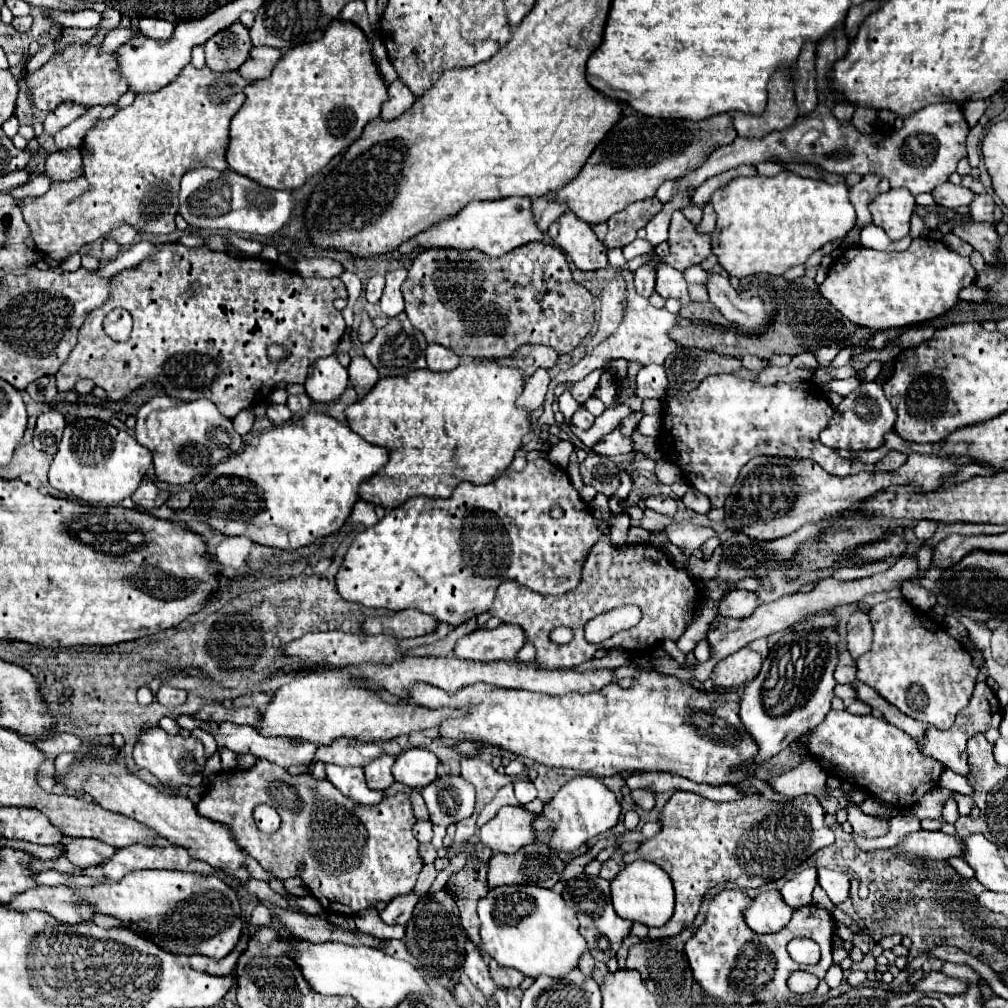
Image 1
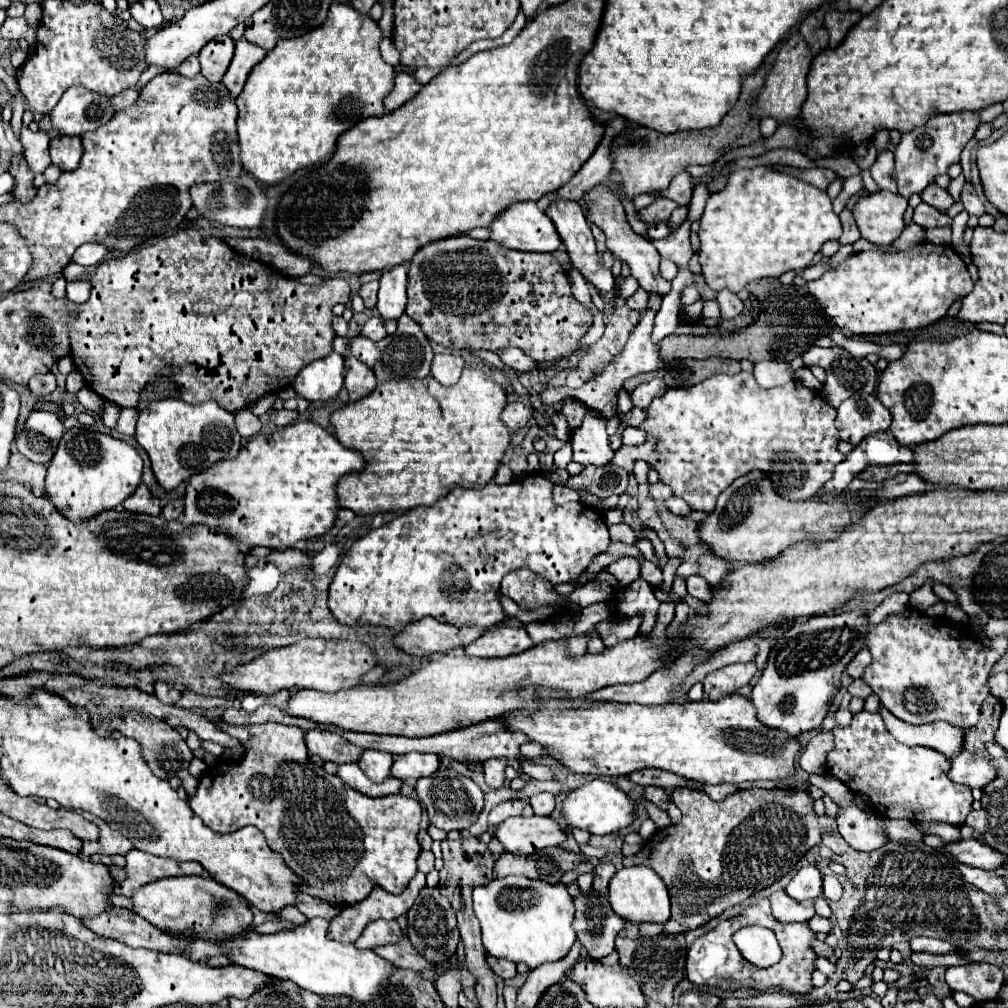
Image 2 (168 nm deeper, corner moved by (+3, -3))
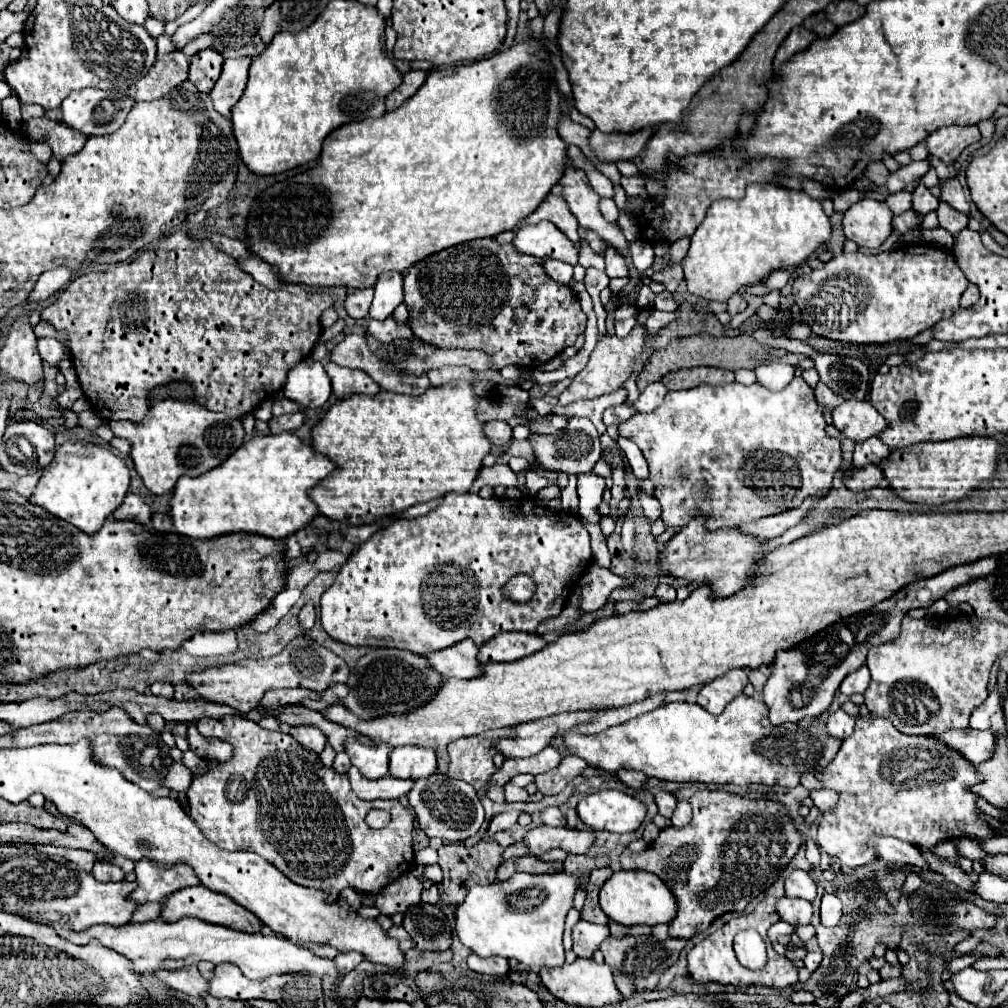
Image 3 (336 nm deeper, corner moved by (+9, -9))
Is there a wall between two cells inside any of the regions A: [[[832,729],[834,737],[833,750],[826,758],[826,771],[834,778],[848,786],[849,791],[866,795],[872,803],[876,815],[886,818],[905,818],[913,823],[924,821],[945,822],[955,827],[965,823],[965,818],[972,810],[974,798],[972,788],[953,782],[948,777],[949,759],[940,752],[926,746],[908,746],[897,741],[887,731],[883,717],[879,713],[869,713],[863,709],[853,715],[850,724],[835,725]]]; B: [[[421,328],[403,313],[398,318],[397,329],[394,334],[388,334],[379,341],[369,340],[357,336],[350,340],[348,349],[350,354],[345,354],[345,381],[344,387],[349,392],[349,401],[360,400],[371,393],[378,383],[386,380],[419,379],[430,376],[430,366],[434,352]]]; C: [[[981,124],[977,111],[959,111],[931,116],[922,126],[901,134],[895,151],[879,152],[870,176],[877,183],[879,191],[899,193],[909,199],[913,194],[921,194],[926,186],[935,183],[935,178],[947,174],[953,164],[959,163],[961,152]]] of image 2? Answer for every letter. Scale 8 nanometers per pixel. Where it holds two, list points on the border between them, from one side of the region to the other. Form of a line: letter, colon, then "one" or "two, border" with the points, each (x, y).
A: one
B: two, border (350, 354), (362, 361), (374, 373), (375, 379), (378, 382)
C: two, border (894, 152), (893, 179), (898, 192)

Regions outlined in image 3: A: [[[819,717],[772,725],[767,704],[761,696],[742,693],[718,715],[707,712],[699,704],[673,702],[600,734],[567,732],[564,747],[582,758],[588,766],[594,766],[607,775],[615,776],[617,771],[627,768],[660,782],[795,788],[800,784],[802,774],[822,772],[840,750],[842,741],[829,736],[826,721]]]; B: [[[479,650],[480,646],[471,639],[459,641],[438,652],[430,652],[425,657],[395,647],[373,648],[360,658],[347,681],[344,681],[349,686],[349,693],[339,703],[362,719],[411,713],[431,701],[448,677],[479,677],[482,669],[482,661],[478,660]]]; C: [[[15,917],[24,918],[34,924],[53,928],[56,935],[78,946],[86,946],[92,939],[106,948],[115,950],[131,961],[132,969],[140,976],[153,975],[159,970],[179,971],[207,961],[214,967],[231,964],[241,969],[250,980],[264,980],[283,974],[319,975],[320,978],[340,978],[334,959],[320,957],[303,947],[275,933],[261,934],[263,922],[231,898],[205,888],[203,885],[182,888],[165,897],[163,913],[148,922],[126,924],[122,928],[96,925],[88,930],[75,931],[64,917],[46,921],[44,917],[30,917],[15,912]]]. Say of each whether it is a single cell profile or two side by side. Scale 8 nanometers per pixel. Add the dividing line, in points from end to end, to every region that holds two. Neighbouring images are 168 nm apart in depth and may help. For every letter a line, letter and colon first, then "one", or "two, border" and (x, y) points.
A: one
B: two, border (425, 657), (427, 663), (446, 678)
C: two, border (159, 918), (172, 921), (183, 916), (194, 916), (232, 929), (259, 933)

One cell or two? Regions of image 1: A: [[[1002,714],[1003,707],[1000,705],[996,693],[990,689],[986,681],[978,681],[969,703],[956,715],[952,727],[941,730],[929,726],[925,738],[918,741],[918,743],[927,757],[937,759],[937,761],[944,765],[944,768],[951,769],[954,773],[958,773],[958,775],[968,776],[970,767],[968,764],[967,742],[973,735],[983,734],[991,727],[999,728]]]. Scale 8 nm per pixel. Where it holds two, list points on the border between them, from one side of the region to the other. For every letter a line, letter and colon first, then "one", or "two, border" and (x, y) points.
A: one

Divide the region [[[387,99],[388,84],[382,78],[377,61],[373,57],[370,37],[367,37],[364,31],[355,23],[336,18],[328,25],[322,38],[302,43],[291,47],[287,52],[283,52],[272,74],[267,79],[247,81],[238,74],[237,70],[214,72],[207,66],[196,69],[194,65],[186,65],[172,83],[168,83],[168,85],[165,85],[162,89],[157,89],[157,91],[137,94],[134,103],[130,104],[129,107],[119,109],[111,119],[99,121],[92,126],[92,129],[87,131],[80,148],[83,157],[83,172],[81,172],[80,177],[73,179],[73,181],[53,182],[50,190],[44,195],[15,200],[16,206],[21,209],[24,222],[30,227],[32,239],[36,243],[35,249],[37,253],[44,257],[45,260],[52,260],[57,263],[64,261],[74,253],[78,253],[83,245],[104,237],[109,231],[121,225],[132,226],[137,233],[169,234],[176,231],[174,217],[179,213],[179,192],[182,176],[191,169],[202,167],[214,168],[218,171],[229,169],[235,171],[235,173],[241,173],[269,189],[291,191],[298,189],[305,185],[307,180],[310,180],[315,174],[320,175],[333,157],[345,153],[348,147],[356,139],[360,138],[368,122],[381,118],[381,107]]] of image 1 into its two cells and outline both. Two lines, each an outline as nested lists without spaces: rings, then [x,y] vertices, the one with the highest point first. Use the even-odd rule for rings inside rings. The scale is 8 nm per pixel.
[[[336,18],[322,38],[283,52],[272,74],[248,84],[243,93],[245,103],[230,124],[228,168],[263,187],[292,191],[305,185],[315,174],[320,175],[333,157],[345,153],[360,138],[368,122],[381,118],[382,104],[388,99],[388,84],[373,57],[370,37],[355,23]]]
[[[186,65],[180,75],[153,92],[137,94],[134,103],[119,109],[111,119],[99,121],[88,130],[81,145],[83,172],[73,181],[53,182],[50,190],[39,197],[15,200],[24,222],[30,227],[37,253],[45,260],[60,263],[83,245],[104,237],[121,225],[132,226],[137,233],[159,235],[176,231],[174,217],[179,213],[182,176],[202,167],[224,171],[228,168],[226,152],[230,124],[245,103],[244,88],[253,81],[243,79],[237,70],[214,72],[207,66],[196,69]]]

